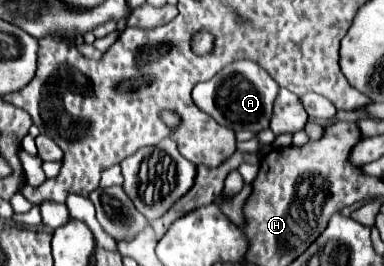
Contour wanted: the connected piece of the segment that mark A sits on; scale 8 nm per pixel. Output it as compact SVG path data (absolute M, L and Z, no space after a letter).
M243 59L221 69L221 73L217 73L217 77L213 77L211 81L199 83L193 89L193 101L201 111L209 113L219 125L233 131L257 133L269 127L271 109L273 109L277 91L279 91L279 85L265 69L261 69L253 61Z

